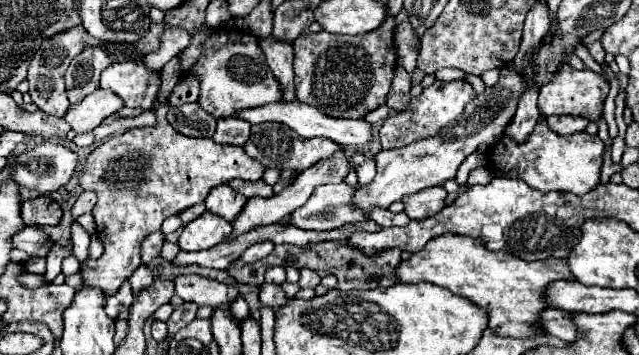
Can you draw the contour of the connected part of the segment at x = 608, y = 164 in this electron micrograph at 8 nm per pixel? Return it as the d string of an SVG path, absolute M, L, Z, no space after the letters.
M611 146L605 148L605 156L603 156L603 168L601 168L601 182L607 184L609 182L609 176L616 172L621 173L623 166L621 164L615 164L611 162Z

